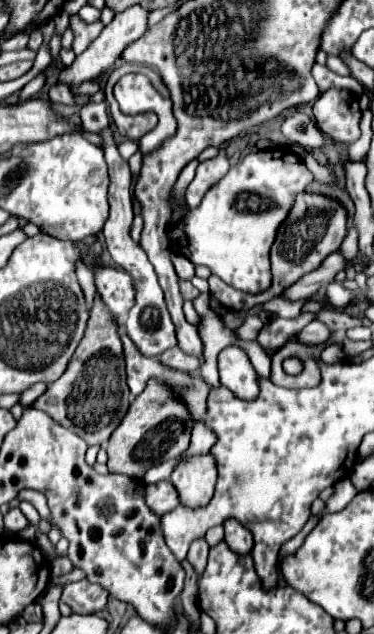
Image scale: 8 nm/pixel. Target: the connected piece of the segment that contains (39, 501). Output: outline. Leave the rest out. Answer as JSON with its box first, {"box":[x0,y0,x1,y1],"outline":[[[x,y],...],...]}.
{"box":[17,488,49,520],"outline":[[[25,488],[25,490],[21,490],[21,492],[17,494],[17,498],[19,498],[19,500],[27,500],[27,502],[31,502],[31,504],[37,508],[39,516],[45,518],[45,520],[49,520],[49,508],[47,508],[47,500],[45,500],[43,492]]]}

